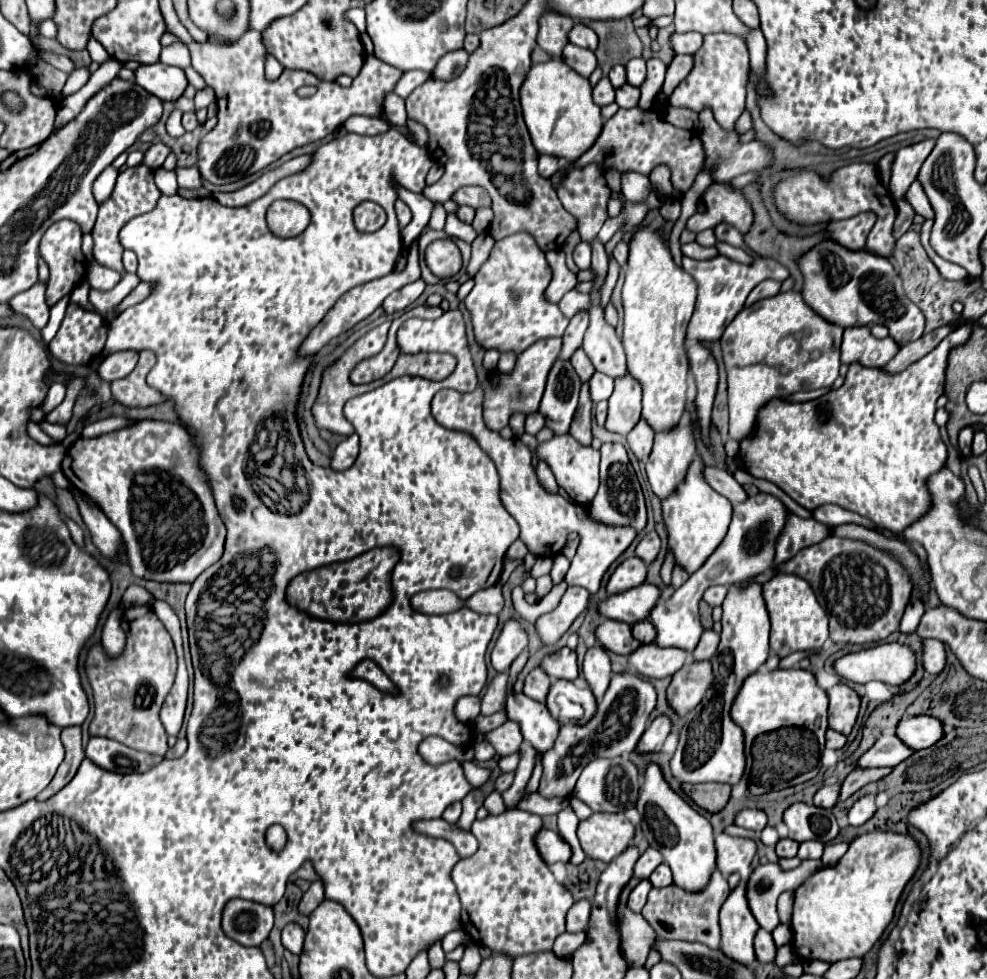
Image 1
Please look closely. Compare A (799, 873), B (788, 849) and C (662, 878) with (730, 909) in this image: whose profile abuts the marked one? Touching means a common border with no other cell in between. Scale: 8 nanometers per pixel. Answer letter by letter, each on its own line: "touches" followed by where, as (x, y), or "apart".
A: touches (749, 904)
B: apart
C: apart

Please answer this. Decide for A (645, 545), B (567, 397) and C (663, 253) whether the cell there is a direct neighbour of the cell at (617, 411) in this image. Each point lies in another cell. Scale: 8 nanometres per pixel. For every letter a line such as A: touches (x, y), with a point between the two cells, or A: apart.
A: apart
B: apart
C: touches (640, 393)

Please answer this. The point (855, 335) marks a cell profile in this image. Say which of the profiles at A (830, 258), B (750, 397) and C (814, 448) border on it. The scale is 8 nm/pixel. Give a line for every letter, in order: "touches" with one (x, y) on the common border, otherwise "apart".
A: touches (856, 326)
B: touches (840, 345)
C: touches (865, 366)

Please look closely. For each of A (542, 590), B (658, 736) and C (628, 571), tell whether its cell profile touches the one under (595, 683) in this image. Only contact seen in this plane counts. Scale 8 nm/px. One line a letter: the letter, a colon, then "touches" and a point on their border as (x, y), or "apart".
A: apart
B: apart
C: apart

